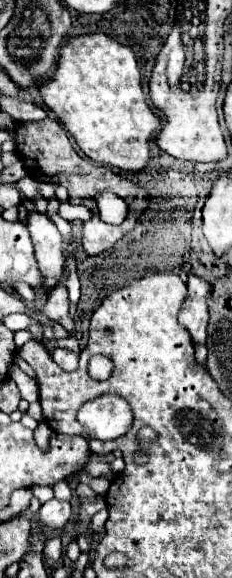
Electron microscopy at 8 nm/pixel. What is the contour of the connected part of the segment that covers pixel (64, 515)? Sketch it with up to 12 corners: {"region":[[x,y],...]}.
{"region":[[67,501],[41,505],[35,527],[61,529],[71,517]]}

